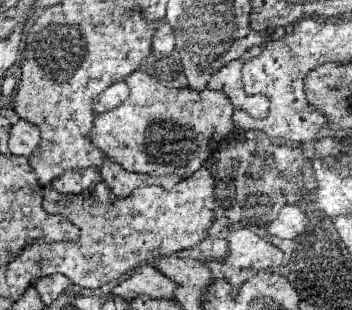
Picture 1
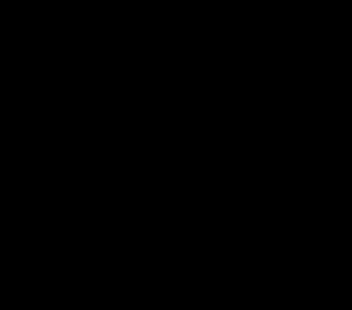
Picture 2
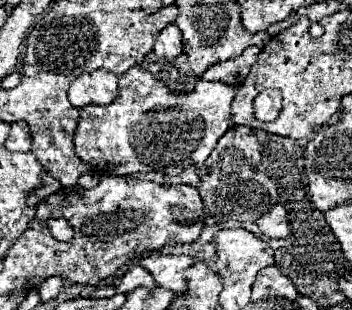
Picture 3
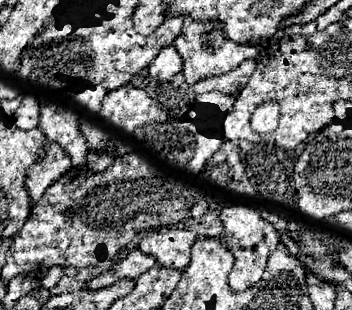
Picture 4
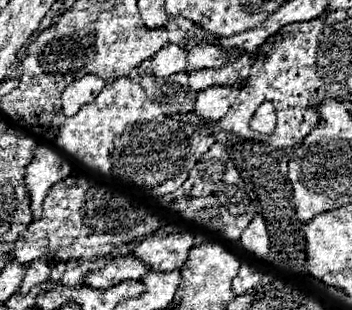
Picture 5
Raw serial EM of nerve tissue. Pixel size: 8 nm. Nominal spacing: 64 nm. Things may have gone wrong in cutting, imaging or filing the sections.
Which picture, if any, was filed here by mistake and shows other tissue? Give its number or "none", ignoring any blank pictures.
none

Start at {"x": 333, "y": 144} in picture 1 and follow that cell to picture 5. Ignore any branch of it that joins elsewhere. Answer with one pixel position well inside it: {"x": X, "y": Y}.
{"x": 335, "y": 166}

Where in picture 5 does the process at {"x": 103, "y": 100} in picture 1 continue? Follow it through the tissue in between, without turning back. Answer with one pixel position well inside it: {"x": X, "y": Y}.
{"x": 81, "y": 92}

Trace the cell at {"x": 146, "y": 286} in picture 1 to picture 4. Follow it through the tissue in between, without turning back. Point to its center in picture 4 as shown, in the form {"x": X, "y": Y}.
{"x": 135, "y": 265}

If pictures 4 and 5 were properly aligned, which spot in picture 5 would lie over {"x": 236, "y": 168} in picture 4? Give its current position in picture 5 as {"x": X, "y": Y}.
{"x": 232, "y": 167}

